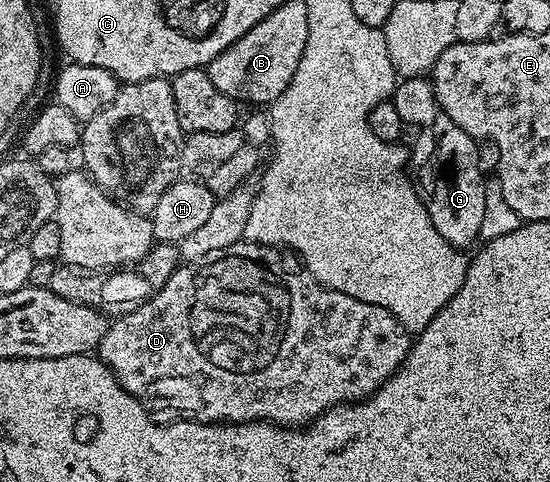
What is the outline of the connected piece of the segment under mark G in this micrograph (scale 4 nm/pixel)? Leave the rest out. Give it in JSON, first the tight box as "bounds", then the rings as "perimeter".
{"bounds":[390,78,489,249],"perimeter":[[[407,78],[406,86],[399,83],[395,85],[390,99],[405,125],[412,127],[413,124],[420,128],[416,145],[410,148],[410,176],[434,230],[438,230],[438,234],[442,234],[442,238],[456,248],[467,249],[467,244],[481,239],[482,218],[486,218],[486,194],[489,189],[480,173],[477,141],[442,111],[436,94],[414,96],[414,84]]]}

